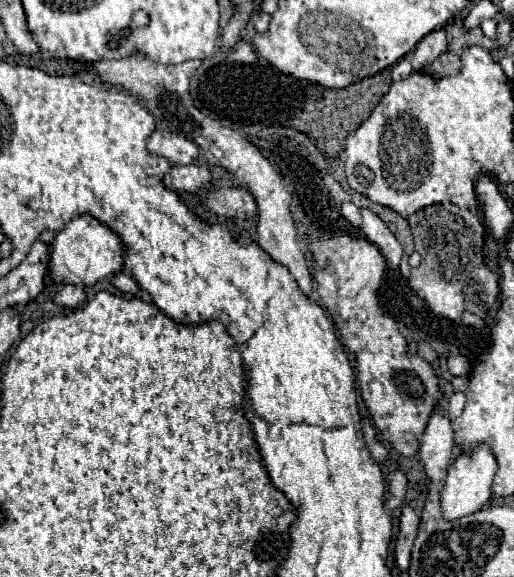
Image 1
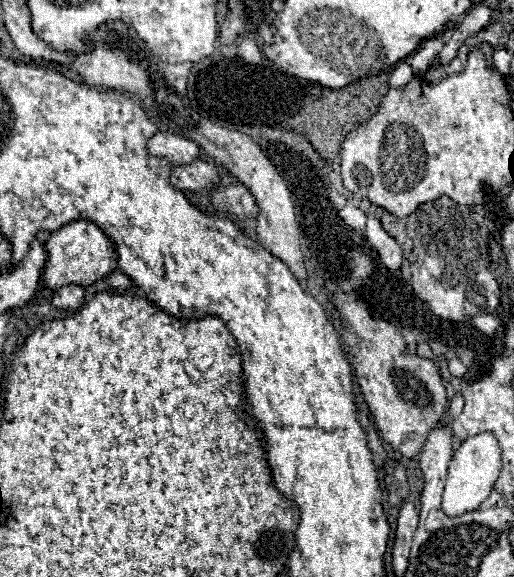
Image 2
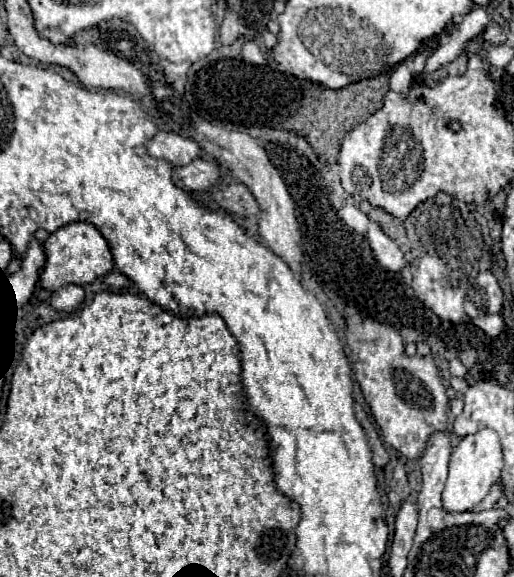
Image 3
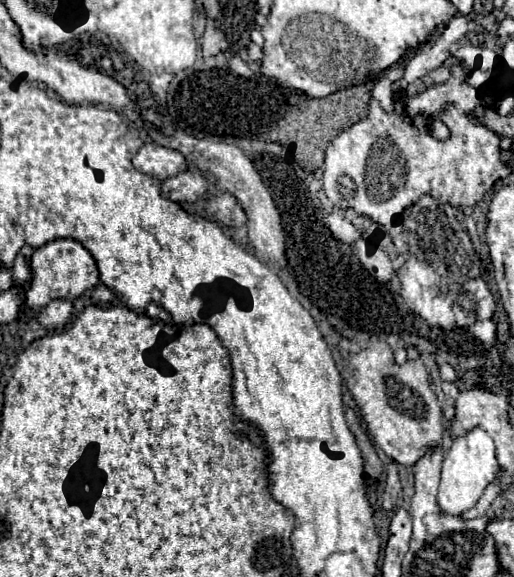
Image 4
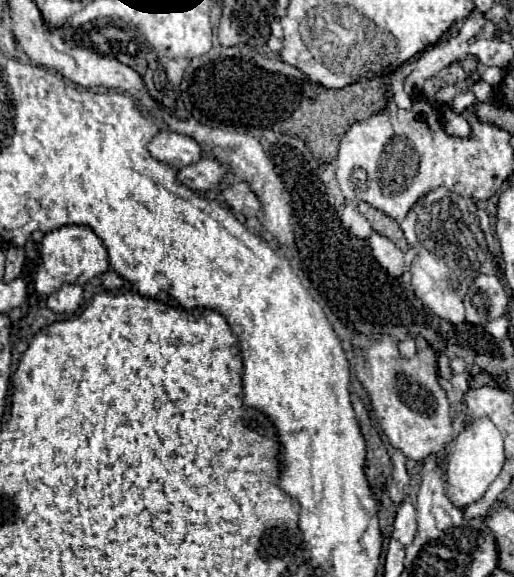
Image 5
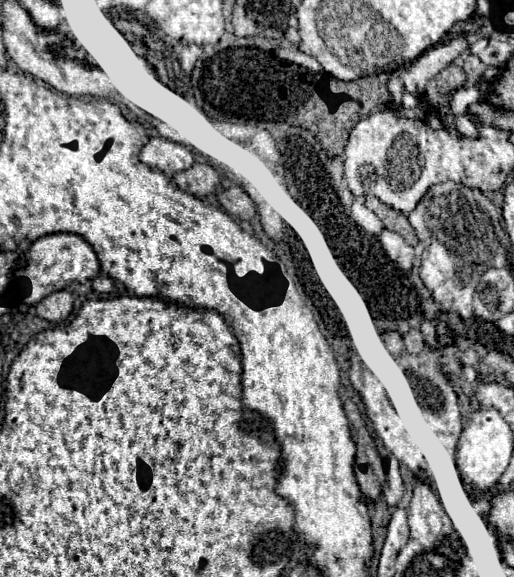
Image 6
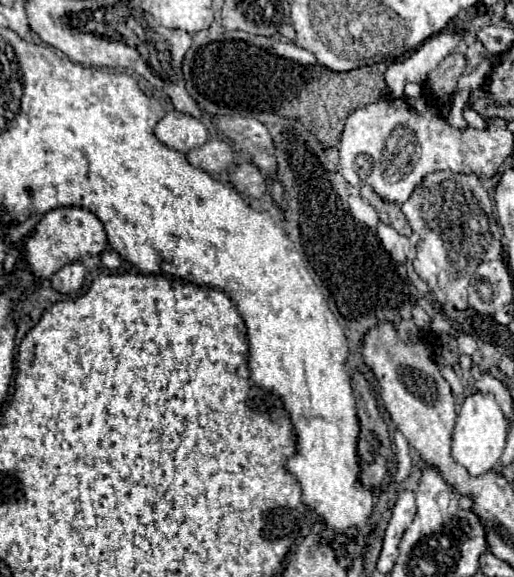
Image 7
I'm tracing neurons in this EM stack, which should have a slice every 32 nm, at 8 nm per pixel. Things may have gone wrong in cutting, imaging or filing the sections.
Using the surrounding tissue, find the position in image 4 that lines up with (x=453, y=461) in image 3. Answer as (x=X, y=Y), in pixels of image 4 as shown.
(x=446, y=467)

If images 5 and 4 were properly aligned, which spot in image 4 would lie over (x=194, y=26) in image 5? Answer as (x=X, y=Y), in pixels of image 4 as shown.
(x=176, y=38)

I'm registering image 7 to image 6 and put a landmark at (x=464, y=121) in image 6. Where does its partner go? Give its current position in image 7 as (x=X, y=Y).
(x=467, y=108)

